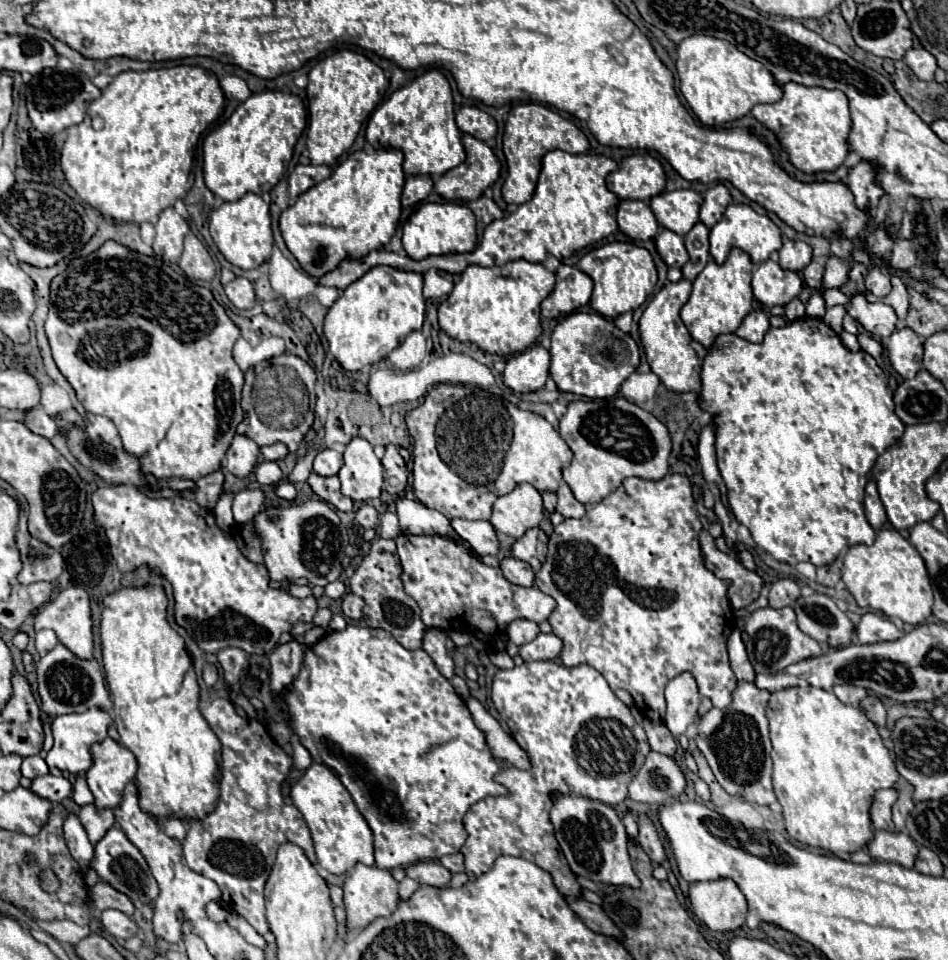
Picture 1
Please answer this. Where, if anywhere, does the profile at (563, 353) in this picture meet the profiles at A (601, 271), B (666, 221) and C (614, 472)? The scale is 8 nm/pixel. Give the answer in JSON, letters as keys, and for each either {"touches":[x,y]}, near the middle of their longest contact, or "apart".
{"A":{"touches":[604,316]},"B":"apart","C":{"touches":[603,398]}}

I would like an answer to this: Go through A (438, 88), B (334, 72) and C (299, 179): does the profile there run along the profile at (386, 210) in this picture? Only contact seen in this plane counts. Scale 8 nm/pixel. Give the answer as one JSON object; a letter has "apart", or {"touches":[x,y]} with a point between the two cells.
{"A":{"touches":[395,148]},"B":{"touches":[338,161]},"C":{"touches":[313,185]}}

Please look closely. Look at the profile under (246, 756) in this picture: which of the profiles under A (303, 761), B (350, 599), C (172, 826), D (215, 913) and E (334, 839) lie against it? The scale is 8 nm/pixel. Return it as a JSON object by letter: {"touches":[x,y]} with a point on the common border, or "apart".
{"A":{"touches":[291,760]},"B":"apart","C":{"touches":[186,833]},"D":{"touches":[223,907]},"E":{"touches":[309,831]}}

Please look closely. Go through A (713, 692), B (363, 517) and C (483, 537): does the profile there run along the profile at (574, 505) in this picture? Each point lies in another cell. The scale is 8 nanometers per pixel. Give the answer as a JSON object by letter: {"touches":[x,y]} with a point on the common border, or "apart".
{"A":{"touches":[578,517]},"B":"apart","C":"apart"}

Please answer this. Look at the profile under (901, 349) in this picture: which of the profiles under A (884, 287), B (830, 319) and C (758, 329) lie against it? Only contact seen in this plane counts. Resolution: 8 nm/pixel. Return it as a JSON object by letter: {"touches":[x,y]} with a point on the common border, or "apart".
{"A":"apart","B":"apart","C":"apart"}

